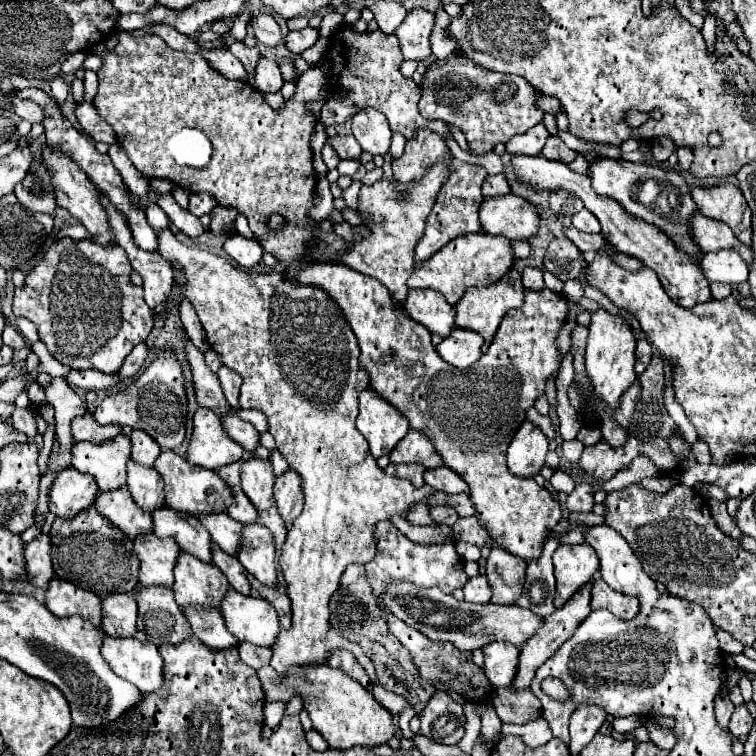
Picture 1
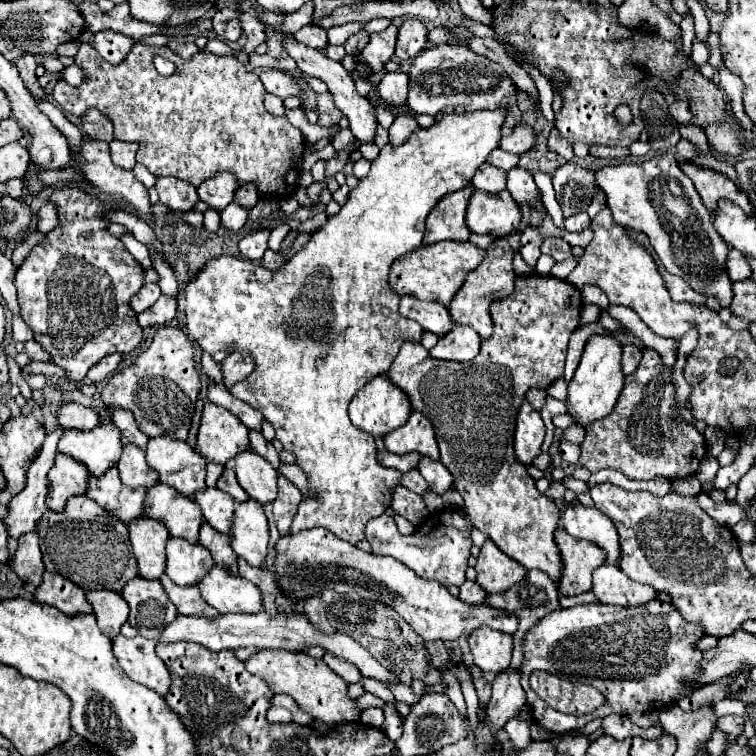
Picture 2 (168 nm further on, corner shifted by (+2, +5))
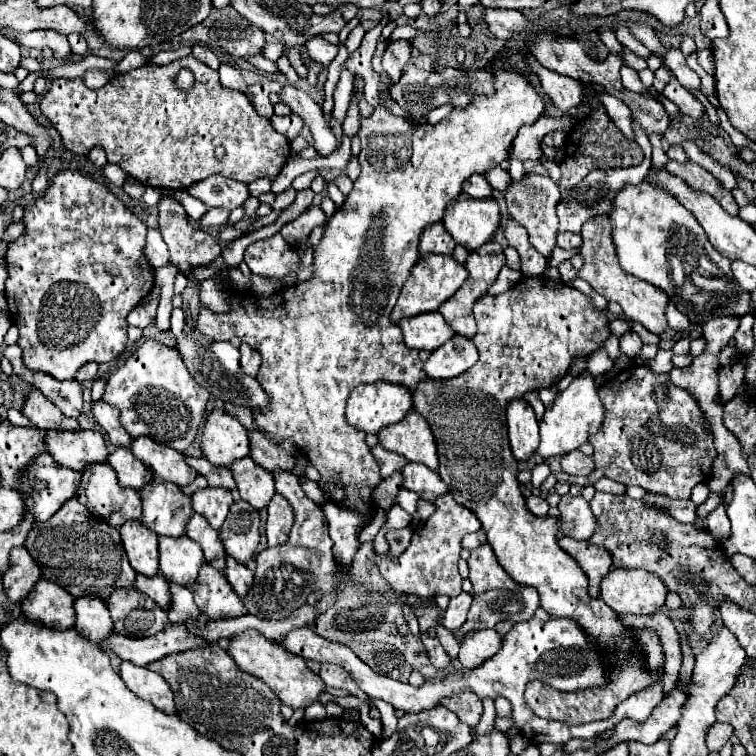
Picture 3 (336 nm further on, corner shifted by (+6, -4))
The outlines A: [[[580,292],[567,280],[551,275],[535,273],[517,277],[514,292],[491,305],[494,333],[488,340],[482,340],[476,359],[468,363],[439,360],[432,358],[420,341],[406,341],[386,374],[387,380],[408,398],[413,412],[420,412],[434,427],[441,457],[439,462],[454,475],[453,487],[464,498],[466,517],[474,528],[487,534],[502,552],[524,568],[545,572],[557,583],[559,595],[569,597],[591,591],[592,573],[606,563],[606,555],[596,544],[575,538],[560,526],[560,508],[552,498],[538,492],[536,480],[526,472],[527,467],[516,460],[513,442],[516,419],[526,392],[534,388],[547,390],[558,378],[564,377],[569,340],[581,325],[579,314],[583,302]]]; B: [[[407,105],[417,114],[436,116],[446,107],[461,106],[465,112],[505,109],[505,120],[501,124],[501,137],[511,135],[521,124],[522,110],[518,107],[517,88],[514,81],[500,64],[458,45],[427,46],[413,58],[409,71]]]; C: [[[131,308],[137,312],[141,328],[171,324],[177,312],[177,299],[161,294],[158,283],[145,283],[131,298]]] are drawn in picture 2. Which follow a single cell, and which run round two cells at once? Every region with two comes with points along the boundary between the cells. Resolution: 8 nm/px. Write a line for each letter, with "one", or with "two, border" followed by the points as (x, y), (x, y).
A: two, border (559, 525), (553, 534), (553, 540), (560, 558), (560, 574), (557, 582)
B: one
C: two, border (161, 294), (154, 303), (137, 314)

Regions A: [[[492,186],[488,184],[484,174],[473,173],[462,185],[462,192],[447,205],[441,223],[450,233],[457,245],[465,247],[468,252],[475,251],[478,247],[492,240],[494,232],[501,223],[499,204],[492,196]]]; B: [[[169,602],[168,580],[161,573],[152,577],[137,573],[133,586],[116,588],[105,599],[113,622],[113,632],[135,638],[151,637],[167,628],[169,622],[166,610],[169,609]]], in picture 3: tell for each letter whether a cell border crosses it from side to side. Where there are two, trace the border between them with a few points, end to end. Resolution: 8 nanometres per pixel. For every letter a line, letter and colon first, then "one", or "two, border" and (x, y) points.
A: two, border (462, 192), (474, 198), (490, 196)
B: two, border (132, 586), (149, 596), (165, 610)

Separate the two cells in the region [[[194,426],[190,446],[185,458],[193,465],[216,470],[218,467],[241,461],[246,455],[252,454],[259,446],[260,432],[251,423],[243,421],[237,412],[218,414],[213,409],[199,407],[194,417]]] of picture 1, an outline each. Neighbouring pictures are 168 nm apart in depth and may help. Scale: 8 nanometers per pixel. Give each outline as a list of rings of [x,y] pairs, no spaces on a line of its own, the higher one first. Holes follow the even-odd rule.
[[[199,407],[194,415],[190,446],[185,458],[193,465],[216,470],[246,457],[243,447],[223,429],[221,414]]]
[[[237,412],[221,416],[223,429],[226,433],[245,449],[246,455],[252,454],[259,446],[260,432],[251,423],[243,421]]]

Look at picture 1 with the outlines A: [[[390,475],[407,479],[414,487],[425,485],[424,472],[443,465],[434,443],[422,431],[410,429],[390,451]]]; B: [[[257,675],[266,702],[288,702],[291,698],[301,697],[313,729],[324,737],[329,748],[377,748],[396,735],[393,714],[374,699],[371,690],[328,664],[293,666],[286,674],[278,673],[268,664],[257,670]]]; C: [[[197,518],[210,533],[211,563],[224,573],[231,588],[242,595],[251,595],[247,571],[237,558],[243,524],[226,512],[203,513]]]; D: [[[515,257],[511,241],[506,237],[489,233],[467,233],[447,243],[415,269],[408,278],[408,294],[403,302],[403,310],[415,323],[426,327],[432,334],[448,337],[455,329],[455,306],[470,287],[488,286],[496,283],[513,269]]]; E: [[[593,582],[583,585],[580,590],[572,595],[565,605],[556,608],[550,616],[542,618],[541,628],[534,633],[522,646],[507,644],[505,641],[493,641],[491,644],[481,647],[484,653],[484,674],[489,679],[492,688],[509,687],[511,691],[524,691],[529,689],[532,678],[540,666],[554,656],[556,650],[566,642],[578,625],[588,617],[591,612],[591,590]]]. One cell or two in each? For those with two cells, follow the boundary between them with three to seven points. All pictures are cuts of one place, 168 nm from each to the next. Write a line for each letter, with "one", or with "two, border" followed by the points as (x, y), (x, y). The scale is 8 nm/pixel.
A: two, border (395, 464), (417, 462), (426, 469)
B: one
C: two, border (211, 542), (213, 541), (229, 554), (236, 556)
D: two, border (409, 288), (433, 288), (447, 302), (454, 306)
E: two, border (520, 647), (517, 668), (509, 685), (510, 687)

